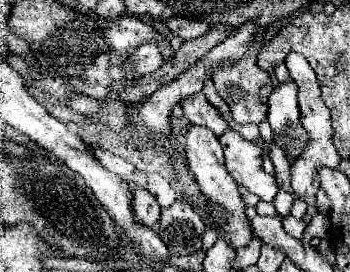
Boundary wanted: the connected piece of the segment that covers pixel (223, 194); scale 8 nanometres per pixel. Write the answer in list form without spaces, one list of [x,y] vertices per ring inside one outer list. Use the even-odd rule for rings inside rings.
[[[190,126],[186,132],[184,150],[186,150],[188,166],[194,172],[196,184],[200,186],[200,192],[212,204],[210,206],[210,218],[214,220],[220,238],[226,240],[230,244],[230,248],[234,248],[234,250],[246,248],[252,240],[252,224],[244,212],[246,202],[242,198],[242,194],[238,192],[238,182],[234,182],[234,178],[228,174],[228,170],[224,166],[224,154],[222,154],[222,146],[220,146],[218,138],[214,136],[212,130],[208,130],[204,126]]]

